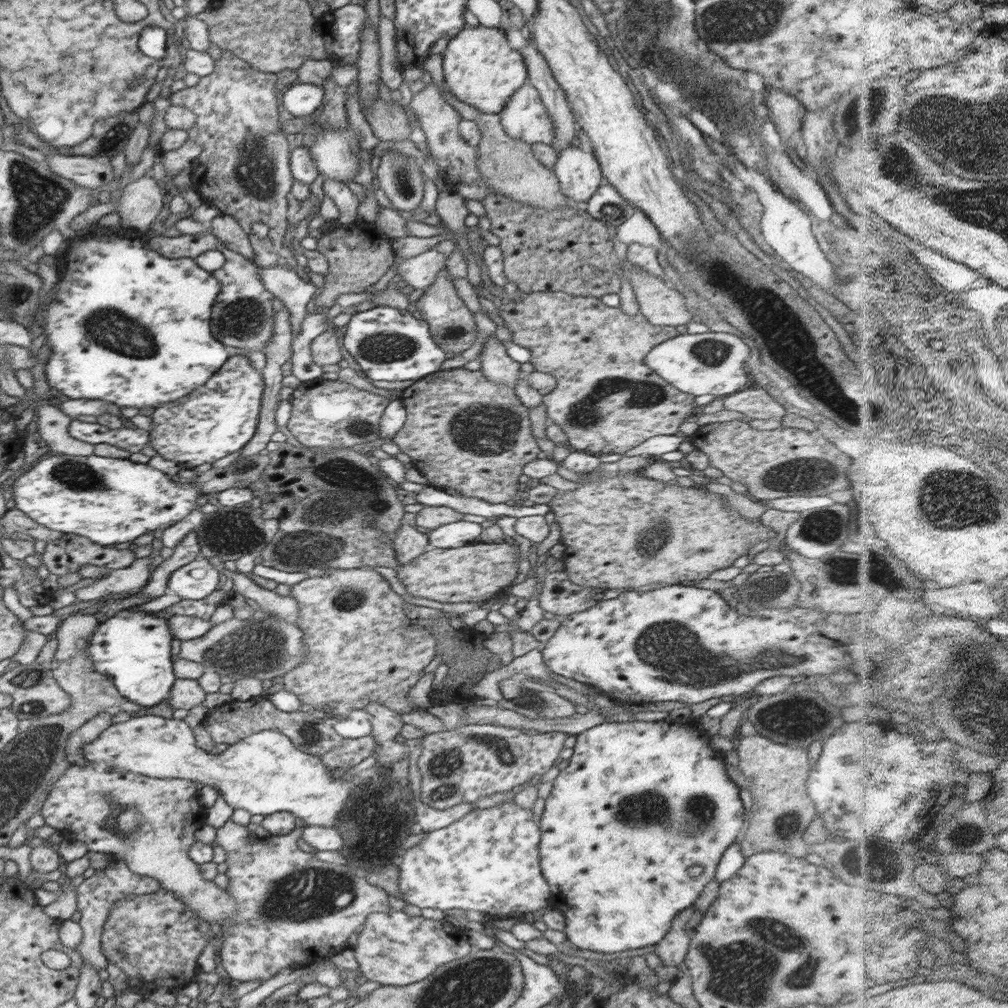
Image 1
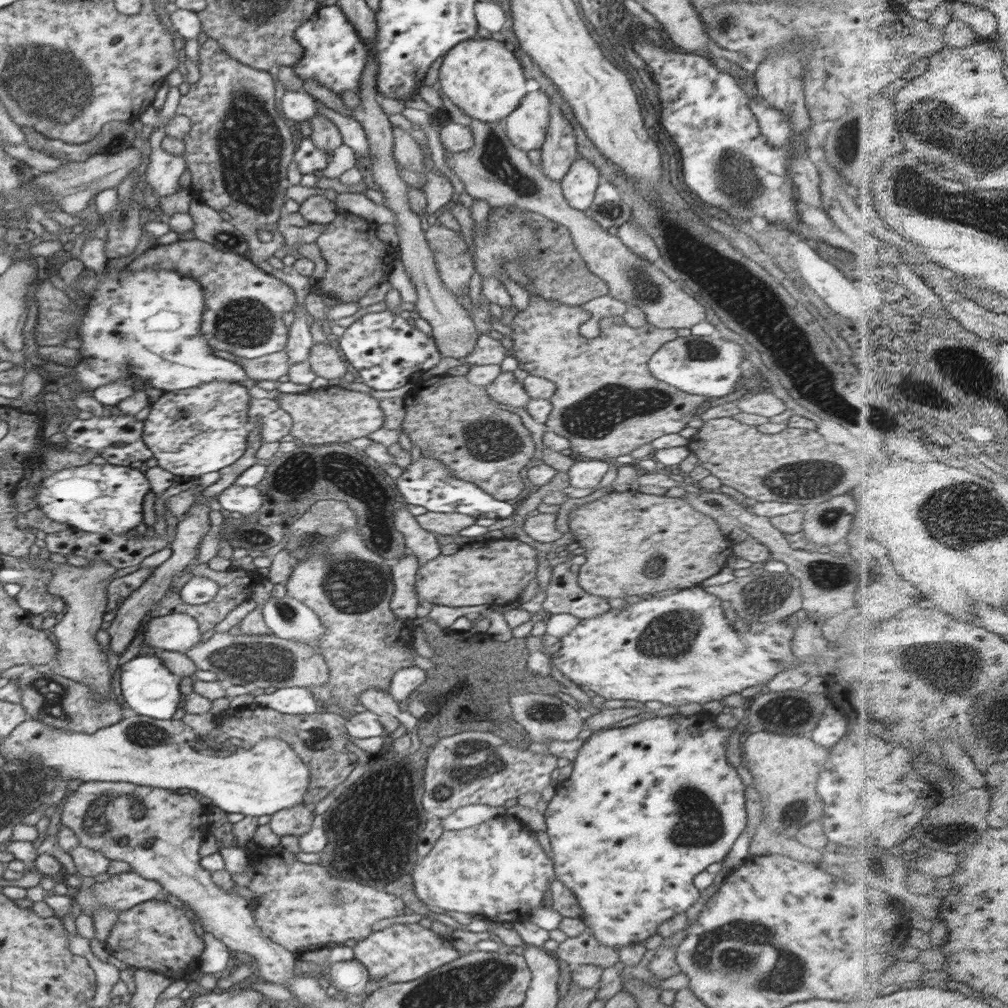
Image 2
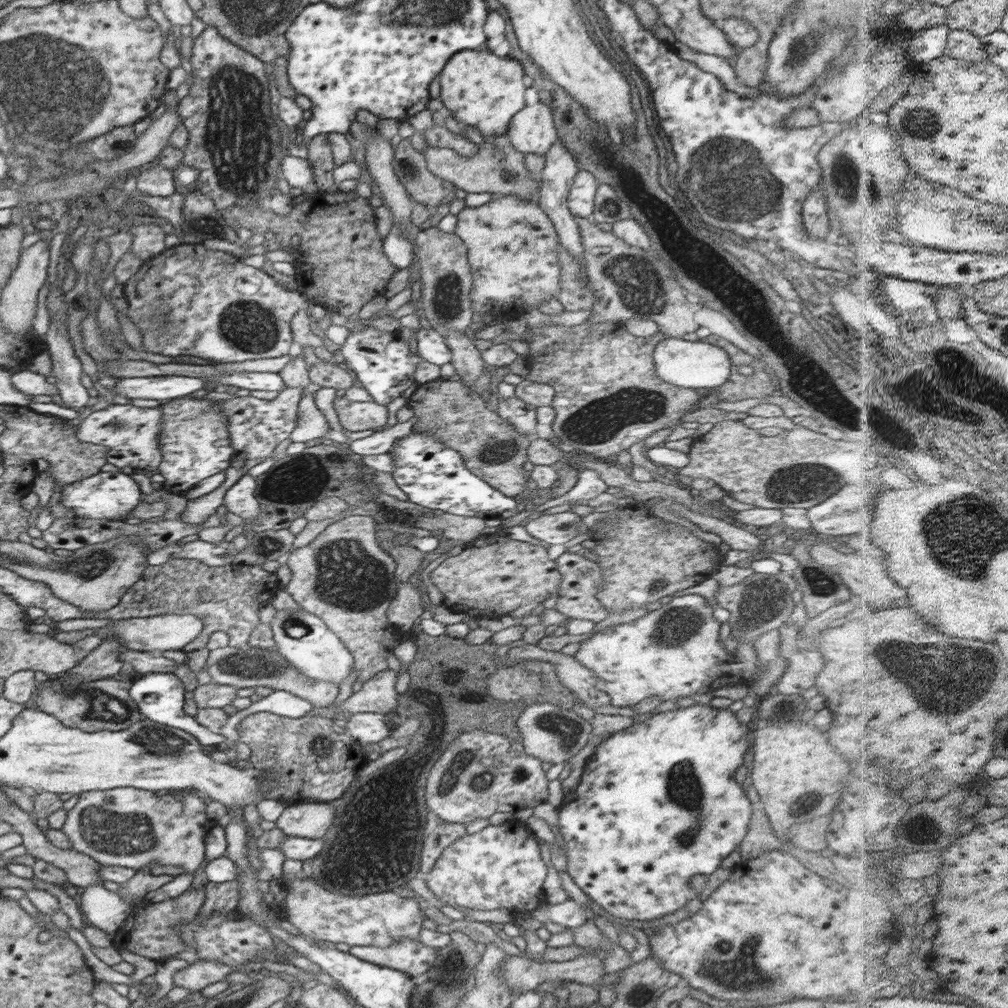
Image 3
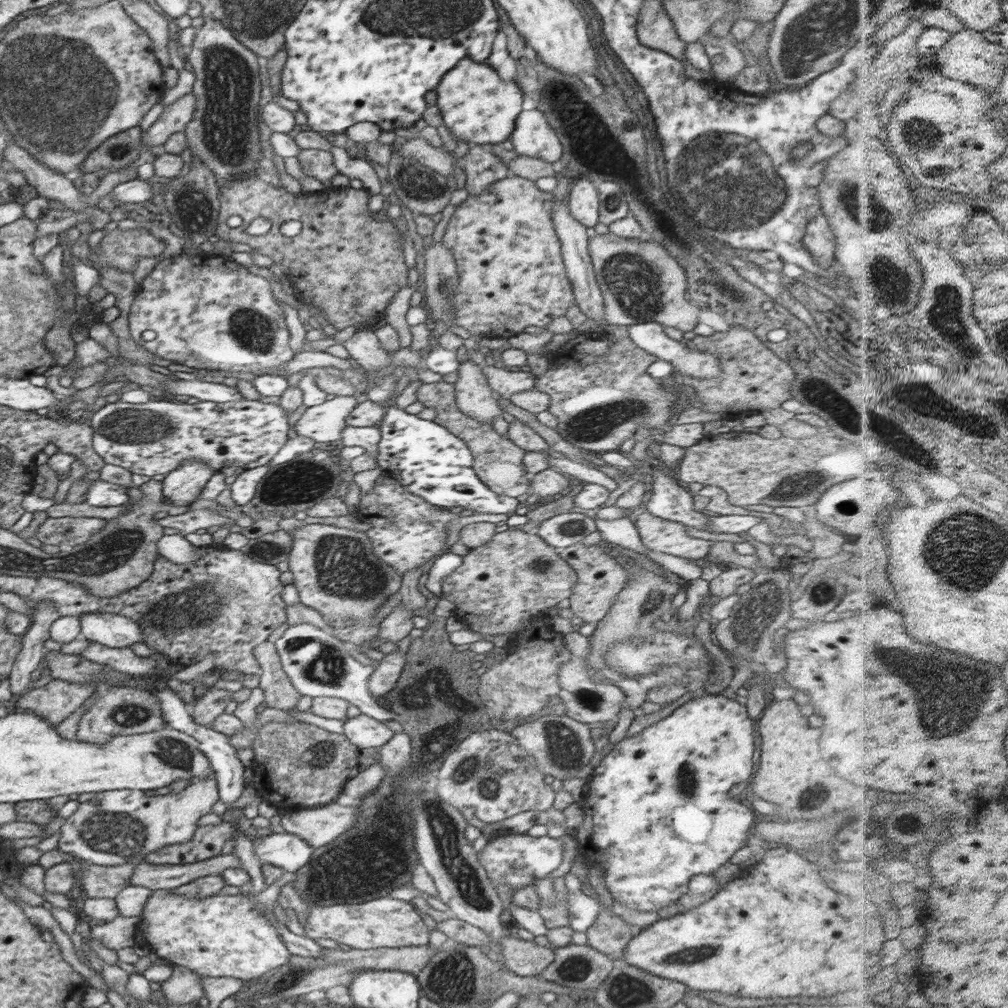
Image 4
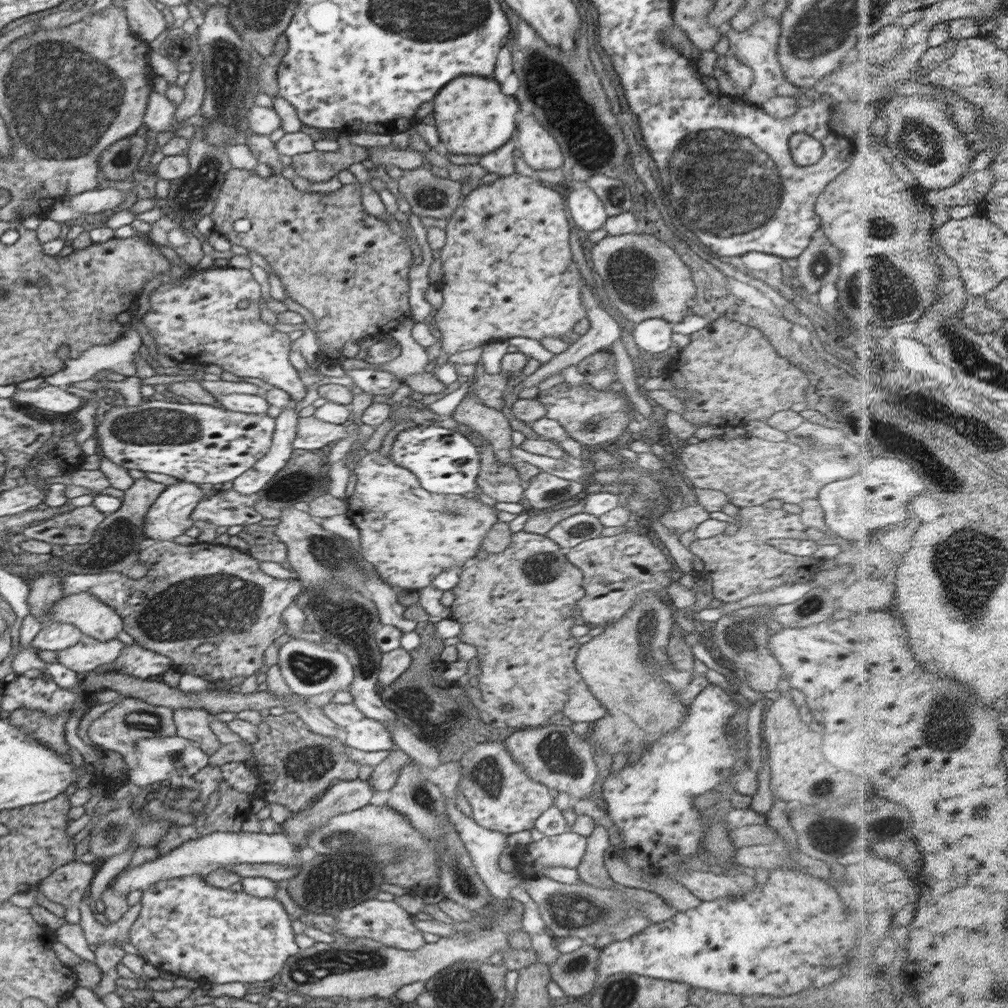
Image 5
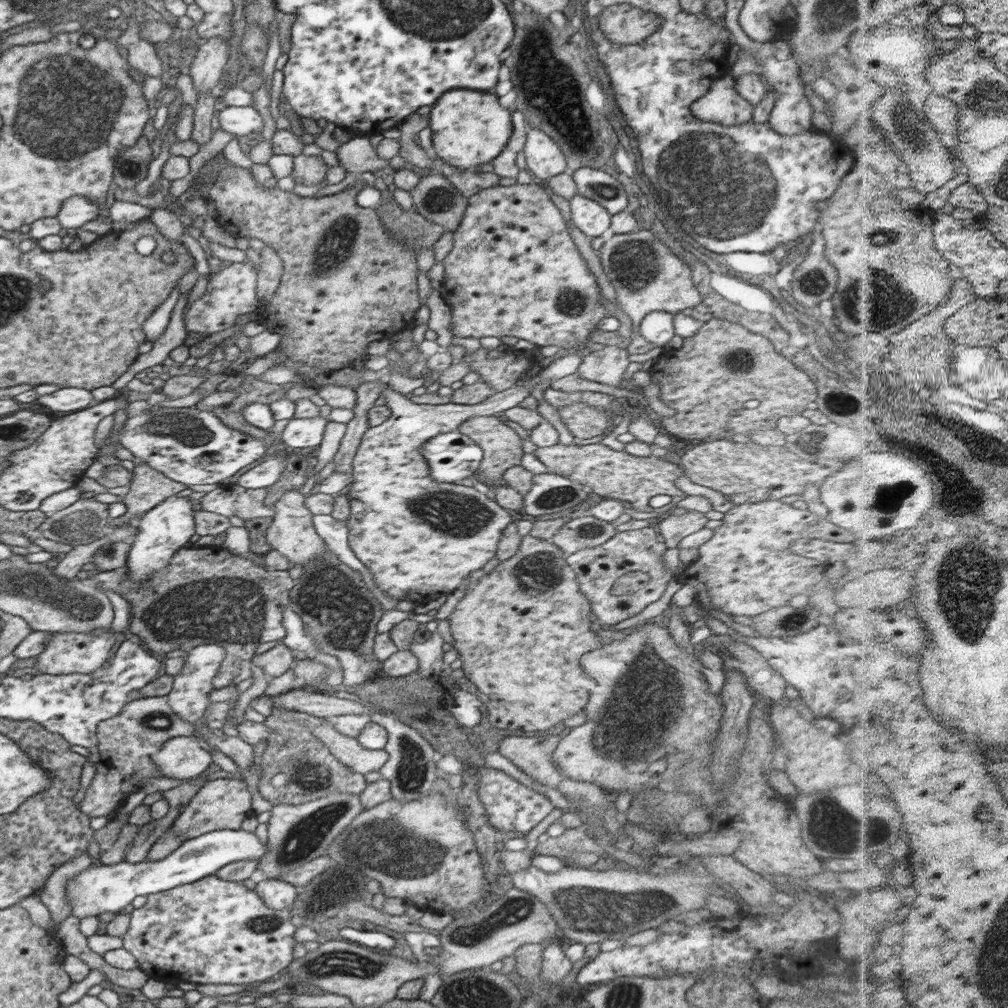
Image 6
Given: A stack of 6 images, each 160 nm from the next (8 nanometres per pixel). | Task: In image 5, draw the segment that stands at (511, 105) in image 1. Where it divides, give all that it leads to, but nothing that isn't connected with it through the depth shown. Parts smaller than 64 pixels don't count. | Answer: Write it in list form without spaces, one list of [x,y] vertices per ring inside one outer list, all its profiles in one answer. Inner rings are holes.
[[[532,116],[524,120],[519,117],[516,132],[517,149],[531,169],[536,172],[561,168],[565,156],[558,142]]]

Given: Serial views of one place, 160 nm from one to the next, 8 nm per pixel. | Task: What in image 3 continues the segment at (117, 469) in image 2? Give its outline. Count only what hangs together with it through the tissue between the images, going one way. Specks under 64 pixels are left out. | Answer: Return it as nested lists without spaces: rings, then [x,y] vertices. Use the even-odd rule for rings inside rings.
[[[98,472],[94,476],[84,477],[64,483],[64,490],[59,493],[62,506],[74,510],[75,516],[94,520],[129,521],[132,510],[140,503],[143,496],[140,487],[130,475],[122,472]]]

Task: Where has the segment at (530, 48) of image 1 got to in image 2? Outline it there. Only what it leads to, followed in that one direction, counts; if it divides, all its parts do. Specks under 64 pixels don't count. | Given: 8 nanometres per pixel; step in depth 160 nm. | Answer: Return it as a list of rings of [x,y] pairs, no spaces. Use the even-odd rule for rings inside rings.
[[[552,101],[547,135],[540,148],[542,160],[540,168],[548,179],[558,181],[560,184],[572,163],[578,158],[578,152],[573,127],[553,103]]]

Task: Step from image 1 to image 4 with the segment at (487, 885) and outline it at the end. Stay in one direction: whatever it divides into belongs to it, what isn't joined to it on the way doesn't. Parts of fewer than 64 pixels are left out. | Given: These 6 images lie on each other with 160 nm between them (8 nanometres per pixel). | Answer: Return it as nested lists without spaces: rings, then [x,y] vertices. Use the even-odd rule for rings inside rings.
[[[511,831],[498,834],[491,842],[488,842],[486,847],[480,853],[479,861],[487,870],[487,875],[490,877],[494,888],[499,890],[500,884],[509,889],[508,892],[513,892],[516,889],[530,886],[536,880],[548,877],[551,872],[554,872],[560,864],[562,864],[562,841],[550,836],[532,837],[523,834],[515,834]]]

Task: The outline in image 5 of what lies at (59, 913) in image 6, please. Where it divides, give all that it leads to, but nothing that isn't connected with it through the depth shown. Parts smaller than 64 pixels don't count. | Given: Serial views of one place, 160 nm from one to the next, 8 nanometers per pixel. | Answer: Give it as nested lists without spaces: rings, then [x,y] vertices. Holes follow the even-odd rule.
[[[72,860],[41,880],[38,889],[50,902],[76,905],[87,897],[94,875],[90,863]]]

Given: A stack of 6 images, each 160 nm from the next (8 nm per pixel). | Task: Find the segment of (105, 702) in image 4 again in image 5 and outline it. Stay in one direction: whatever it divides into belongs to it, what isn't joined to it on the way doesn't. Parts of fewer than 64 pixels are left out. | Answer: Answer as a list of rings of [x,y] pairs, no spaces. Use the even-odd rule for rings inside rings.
[[[126,697],[101,715],[87,730],[87,735],[97,746],[114,750],[125,757],[136,752],[137,740],[156,736],[174,736],[177,726],[173,721],[173,710],[165,706],[156,706],[137,698]]]

